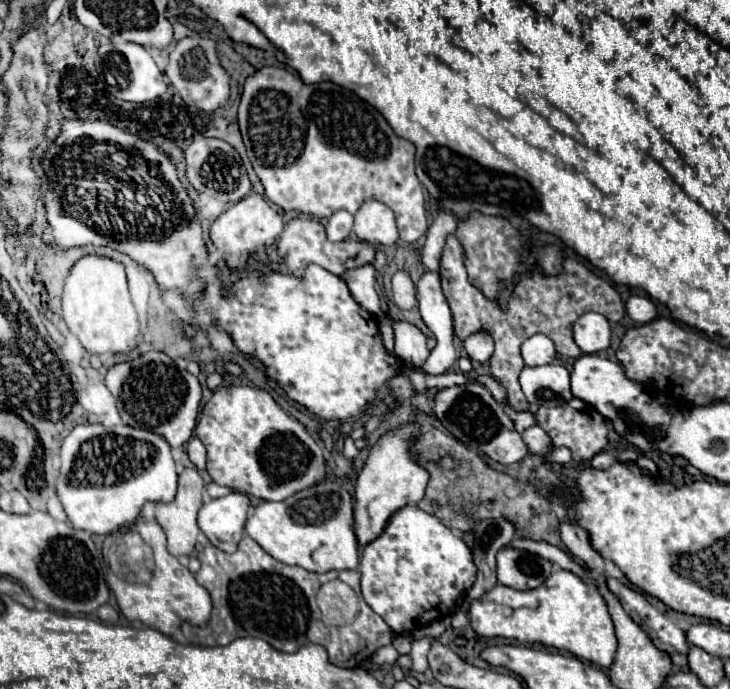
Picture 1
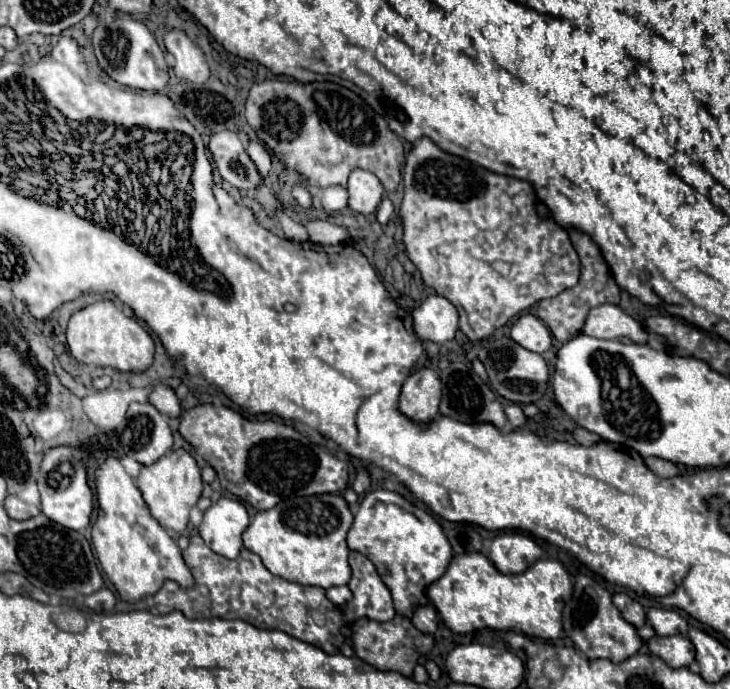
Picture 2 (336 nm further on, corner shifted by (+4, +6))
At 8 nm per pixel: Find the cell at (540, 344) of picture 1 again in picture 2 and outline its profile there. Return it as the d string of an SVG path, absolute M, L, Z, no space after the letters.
M524 314L518 318L516 326L510 330L510 338L518 342L522 348L542 354L552 346L552 336L550 330L544 326L542 320L538 320L532 314Z

